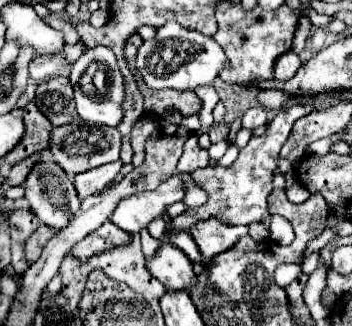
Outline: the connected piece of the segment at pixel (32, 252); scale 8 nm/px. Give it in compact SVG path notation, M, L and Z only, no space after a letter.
M41 225L41 227L37 227L37 231L25 241L25 259L27 259L29 265L33 265L33 263L39 259L45 243L47 243L51 237L53 237L51 229L49 229L47 225Z

